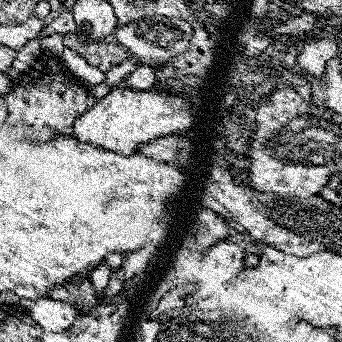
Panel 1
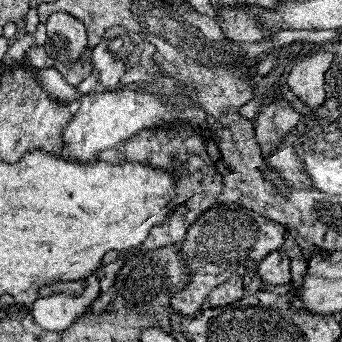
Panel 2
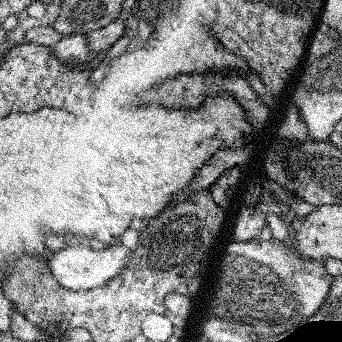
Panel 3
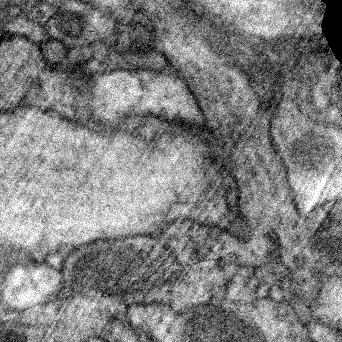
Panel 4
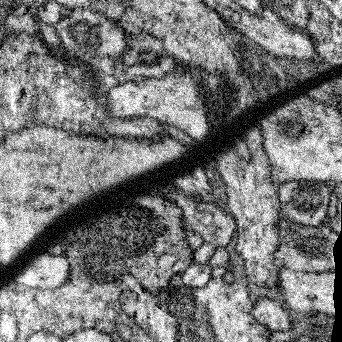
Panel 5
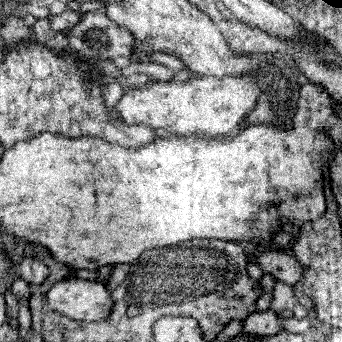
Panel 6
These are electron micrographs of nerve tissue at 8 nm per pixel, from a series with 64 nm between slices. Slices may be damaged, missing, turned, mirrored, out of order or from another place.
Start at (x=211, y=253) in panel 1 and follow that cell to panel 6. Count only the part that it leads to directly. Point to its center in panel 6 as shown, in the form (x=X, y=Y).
(x=262, y=323)

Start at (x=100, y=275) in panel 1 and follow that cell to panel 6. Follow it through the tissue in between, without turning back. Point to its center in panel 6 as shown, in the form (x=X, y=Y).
(x=83, y=300)

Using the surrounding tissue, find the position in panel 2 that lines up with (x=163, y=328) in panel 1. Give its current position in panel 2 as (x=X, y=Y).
(x=210, y=323)

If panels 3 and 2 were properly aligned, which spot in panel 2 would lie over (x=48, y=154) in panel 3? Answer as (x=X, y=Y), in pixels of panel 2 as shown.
(x=28, y=206)

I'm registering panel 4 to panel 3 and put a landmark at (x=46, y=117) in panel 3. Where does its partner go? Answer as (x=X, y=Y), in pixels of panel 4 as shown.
(x=28, y=120)

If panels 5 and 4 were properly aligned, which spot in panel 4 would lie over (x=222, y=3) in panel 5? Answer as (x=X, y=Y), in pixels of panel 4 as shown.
(x=213, y=11)

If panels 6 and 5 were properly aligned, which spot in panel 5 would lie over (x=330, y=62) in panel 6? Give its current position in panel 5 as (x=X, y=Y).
(x=314, y=67)

